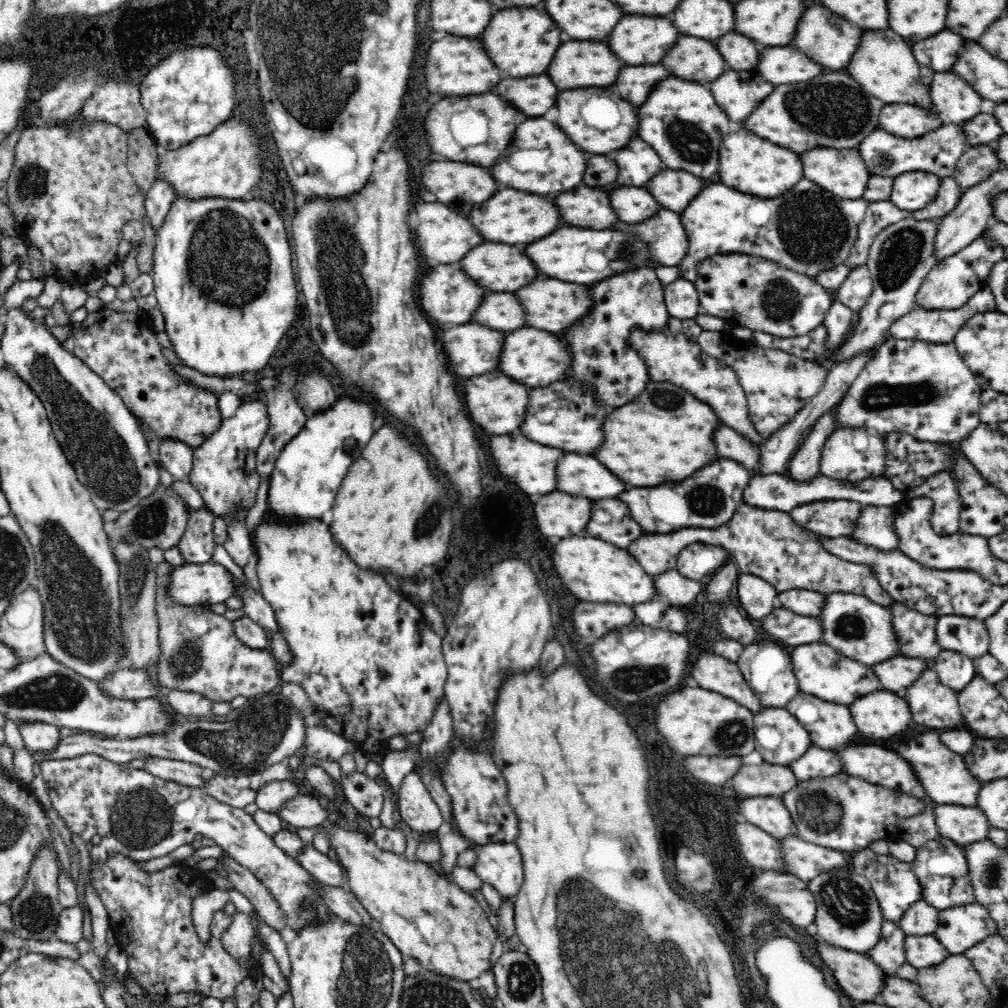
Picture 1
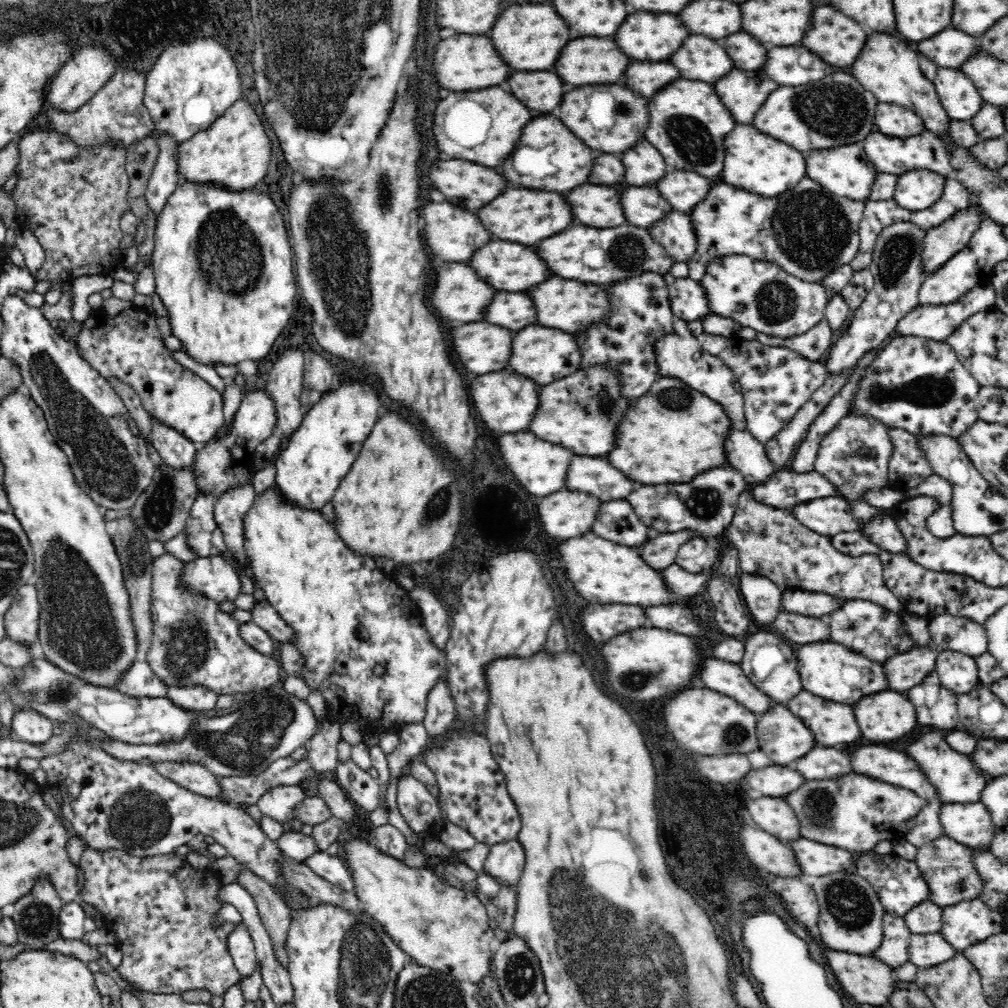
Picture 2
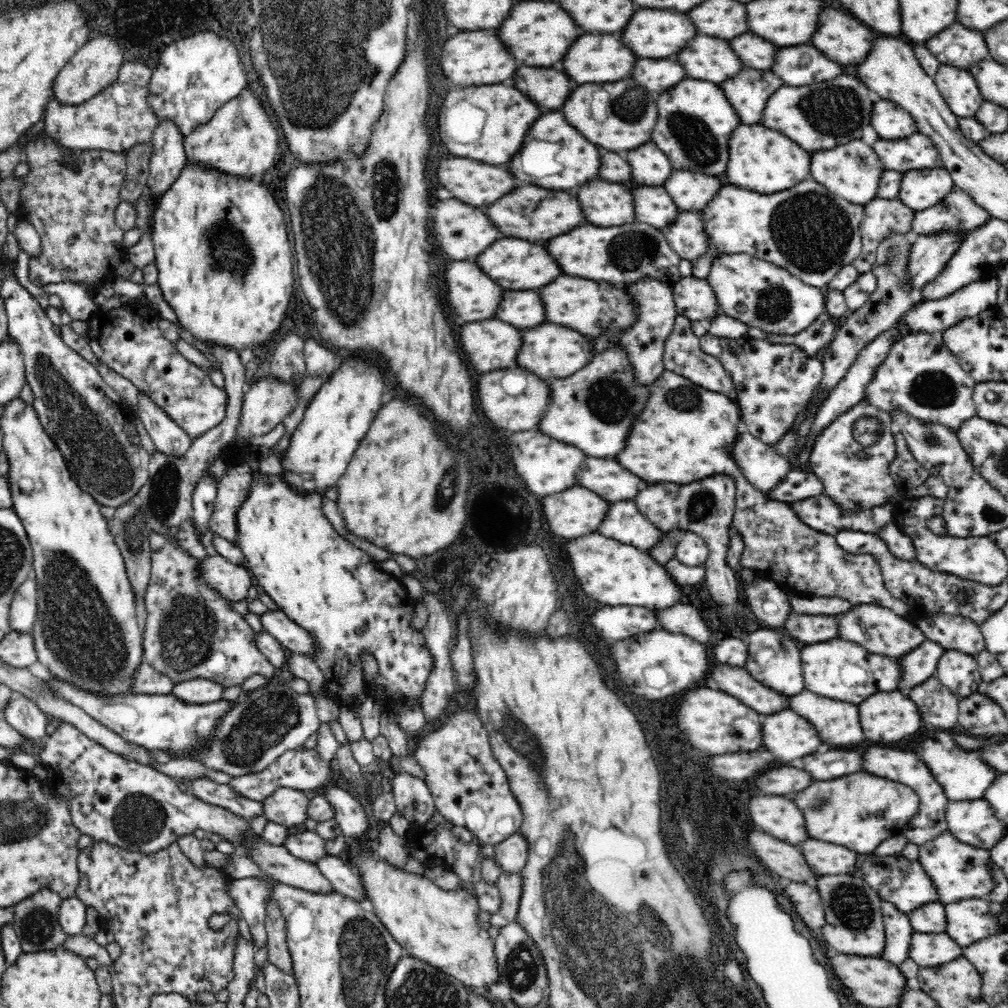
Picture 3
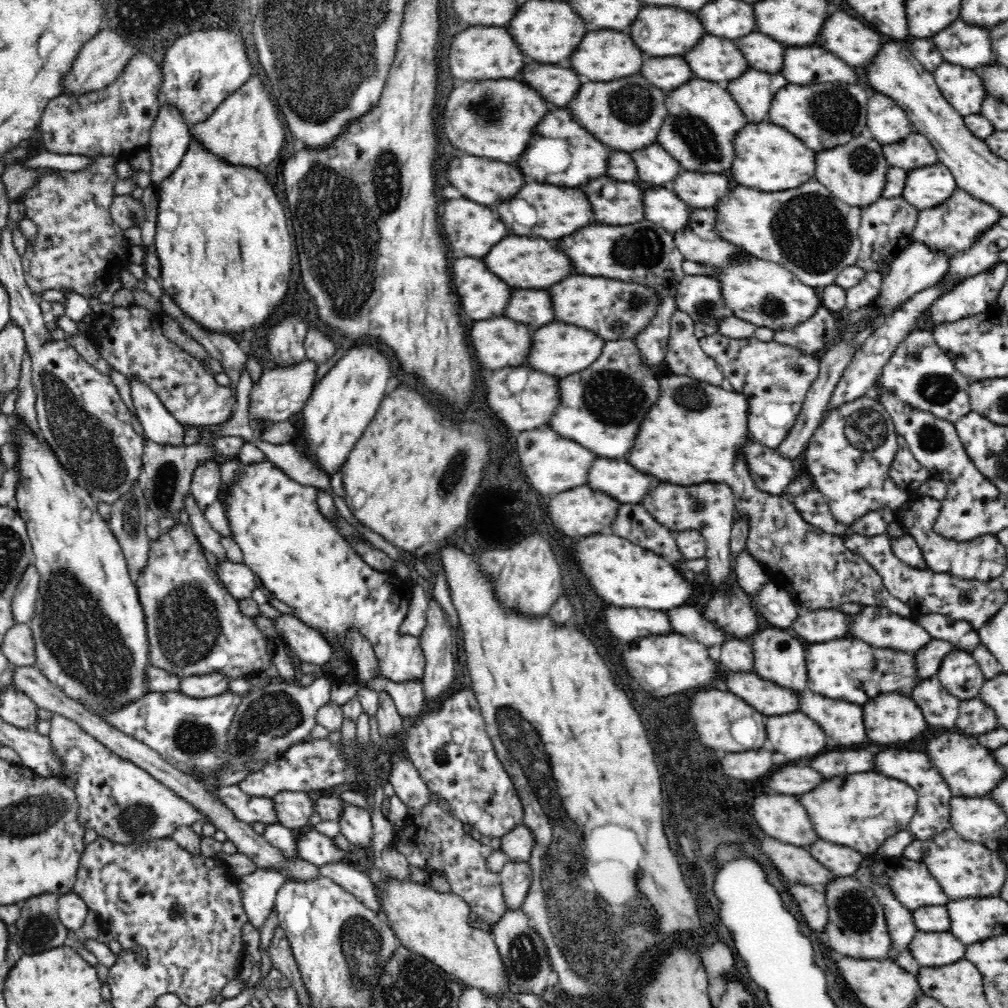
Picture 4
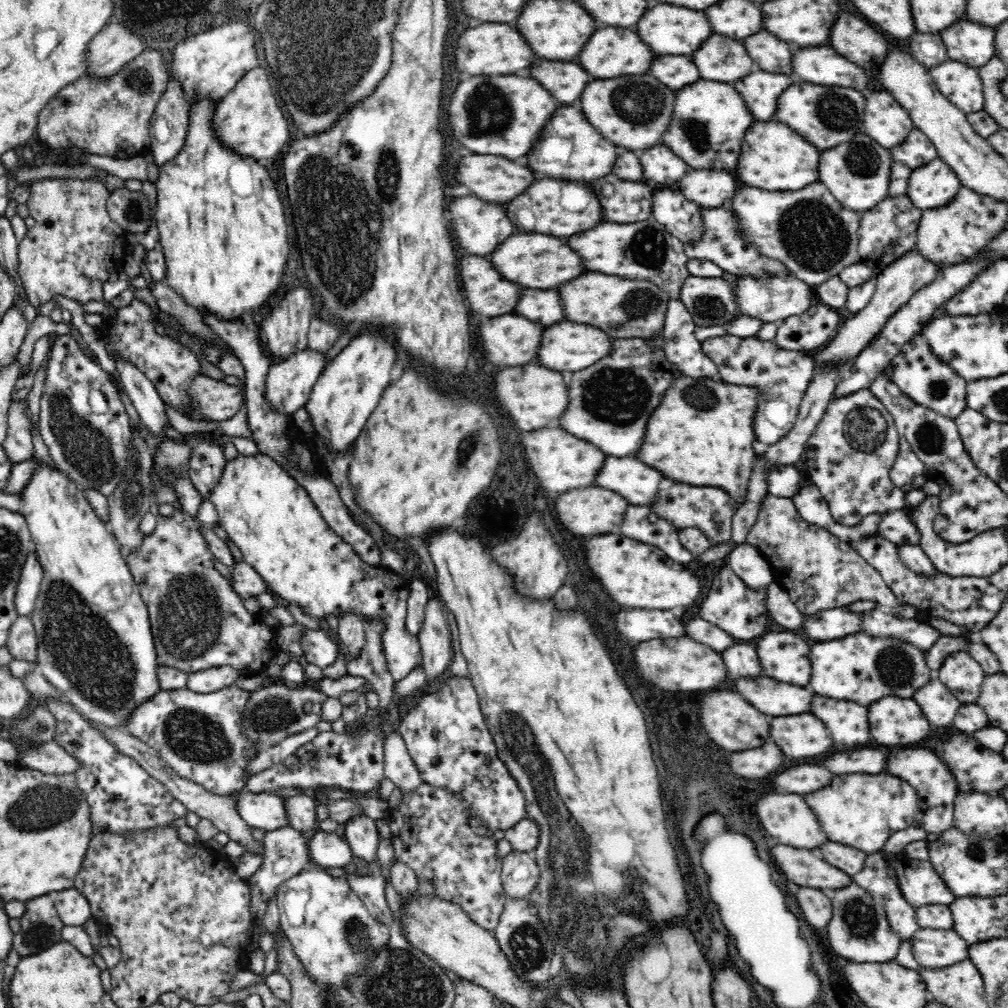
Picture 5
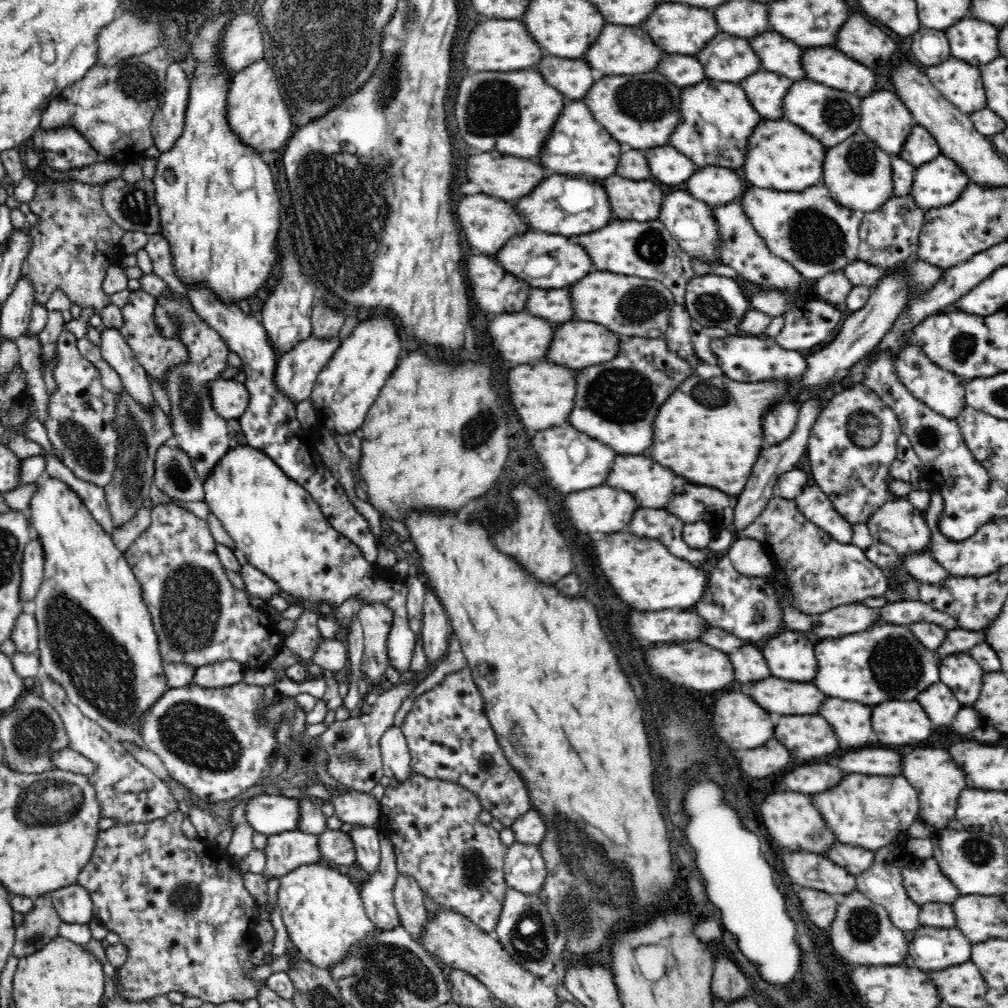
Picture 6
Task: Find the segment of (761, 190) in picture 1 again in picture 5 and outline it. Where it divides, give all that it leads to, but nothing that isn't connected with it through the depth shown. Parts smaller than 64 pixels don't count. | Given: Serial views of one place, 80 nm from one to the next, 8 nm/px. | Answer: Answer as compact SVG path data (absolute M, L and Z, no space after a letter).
M754 122L752 128L748 128L744 142L742 142L742 154L738 160L736 176L746 186L756 186L764 190L800 190L808 186L810 182L818 180L818 158L820 152L812 148L802 136L798 136L792 128L788 128L782 122Z

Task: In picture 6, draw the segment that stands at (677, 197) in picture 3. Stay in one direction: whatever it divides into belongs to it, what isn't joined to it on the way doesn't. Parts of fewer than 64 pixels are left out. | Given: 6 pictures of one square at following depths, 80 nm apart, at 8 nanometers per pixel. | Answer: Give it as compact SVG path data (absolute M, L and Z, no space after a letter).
M702 168L685 183L690 196L711 207L732 203L746 188L746 182L730 168Z

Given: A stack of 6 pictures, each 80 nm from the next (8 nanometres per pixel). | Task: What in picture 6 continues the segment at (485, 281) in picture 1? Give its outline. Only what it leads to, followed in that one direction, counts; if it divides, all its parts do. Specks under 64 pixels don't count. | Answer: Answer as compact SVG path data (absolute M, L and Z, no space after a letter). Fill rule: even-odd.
M528 232L508 240L508 244L504 244L504 248L496 254L496 260L506 272L522 278L532 288L564 288L578 282L592 270L590 256L578 244L572 244L566 236L552 236L546 232ZM544 264L548 264L546 274L542 274Z

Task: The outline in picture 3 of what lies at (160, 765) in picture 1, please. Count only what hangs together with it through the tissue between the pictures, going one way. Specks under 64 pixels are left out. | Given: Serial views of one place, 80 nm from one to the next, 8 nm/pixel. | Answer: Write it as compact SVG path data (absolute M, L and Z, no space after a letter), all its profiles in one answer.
M206 775L196 778L182 777L179 783L184 783L184 788L200 800L223 806L238 816L251 819L262 814L261 801L253 801L240 796L234 793L227 784L220 784Z

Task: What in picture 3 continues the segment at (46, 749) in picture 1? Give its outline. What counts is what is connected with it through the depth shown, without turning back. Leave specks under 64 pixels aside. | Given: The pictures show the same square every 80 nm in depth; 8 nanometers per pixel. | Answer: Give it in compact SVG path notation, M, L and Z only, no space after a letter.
M16 695L6 708L5 720L27 740L45 739L47 714L39 710L37 704L25 696Z

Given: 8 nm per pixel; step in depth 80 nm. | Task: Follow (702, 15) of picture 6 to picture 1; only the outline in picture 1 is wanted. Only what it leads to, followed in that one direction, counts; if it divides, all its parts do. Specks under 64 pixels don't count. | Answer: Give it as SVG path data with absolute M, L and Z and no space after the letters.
M624 16L616 28L610 32L608 46L610 50L628 66L640 64L658 64L662 56L666 56L668 48L678 40L680 32L676 26L666 18L652 18L652 16Z

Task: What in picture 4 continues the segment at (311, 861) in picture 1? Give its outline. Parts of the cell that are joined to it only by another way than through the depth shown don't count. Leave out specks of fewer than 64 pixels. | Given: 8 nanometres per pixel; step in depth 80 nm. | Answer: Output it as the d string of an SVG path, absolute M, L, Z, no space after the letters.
M343 861L322 864L322 866L319 866L319 871L322 877L330 877L344 891L352 893L356 899L382 917L380 903L376 899L378 898L376 885L370 879L370 875L354 869L352 866L343 863Z

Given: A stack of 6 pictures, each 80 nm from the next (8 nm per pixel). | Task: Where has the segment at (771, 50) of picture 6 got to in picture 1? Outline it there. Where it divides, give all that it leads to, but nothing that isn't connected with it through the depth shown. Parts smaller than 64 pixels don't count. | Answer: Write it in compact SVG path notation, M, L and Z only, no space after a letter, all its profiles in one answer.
M726 34L716 40L716 46L732 70L748 70L758 64L758 48L746 36Z

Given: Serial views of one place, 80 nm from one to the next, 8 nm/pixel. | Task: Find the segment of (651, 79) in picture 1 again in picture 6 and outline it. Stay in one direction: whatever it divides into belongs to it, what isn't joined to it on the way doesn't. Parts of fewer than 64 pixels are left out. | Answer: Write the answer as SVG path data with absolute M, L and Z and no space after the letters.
M664 54L664 60L660 60L660 68L656 68L656 72L664 74L666 80L676 86L692 86L704 80L704 68L692 56Z

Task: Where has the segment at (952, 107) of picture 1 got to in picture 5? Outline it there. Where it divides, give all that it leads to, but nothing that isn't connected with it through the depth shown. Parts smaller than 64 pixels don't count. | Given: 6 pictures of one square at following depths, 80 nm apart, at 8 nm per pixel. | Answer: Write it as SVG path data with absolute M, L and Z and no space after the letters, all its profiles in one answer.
M944 61L929 72L940 93L966 115L983 110L984 84L979 71L956 61Z

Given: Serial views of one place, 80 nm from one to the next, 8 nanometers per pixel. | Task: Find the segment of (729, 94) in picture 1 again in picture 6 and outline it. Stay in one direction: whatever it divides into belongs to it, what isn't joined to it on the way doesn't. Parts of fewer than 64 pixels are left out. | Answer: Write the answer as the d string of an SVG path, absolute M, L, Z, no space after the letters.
M758 72L740 82L740 86L746 90L748 100L752 100L752 106L762 118L782 118L782 98L792 86L792 80L776 72Z

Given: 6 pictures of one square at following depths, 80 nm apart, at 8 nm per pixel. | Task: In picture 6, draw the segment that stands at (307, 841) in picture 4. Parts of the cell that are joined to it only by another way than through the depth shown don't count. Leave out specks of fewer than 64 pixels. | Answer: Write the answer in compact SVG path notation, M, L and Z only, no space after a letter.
M326 829L320 832L317 838L318 853L320 853L318 862L336 868L341 864L348 866L357 862L351 836L348 833L340 829Z

